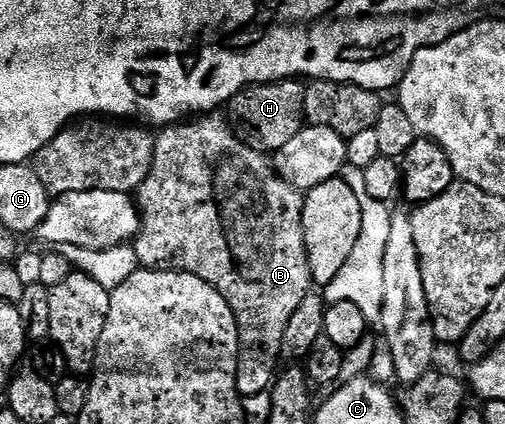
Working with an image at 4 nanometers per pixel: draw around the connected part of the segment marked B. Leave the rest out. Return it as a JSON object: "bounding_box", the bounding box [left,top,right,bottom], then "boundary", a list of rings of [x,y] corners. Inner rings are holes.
{"bounding_box":[132,114,314,398],"boundary":[[[201,114],[188,122],[162,127],[156,133],[155,158],[151,162],[151,174],[147,174],[147,178],[137,187],[135,193],[137,207],[141,214],[141,228],[137,231],[132,246],[141,268],[149,268],[152,272],[190,272],[203,278],[203,282],[207,282],[215,290],[219,290],[219,294],[223,294],[223,298],[229,303],[235,314],[237,323],[237,333],[239,334],[237,395],[244,398],[272,389],[274,379],[279,372],[277,364],[279,365],[281,360],[281,343],[283,334],[287,331],[287,321],[291,319],[291,314],[295,314],[299,302],[303,302],[303,298],[307,298],[314,283],[307,262],[307,246],[303,238],[303,206],[305,205],[303,193],[287,182],[283,182],[283,178],[278,176],[276,170],[273,169],[270,157],[264,152],[251,150],[251,146],[244,144],[233,133],[228,119],[221,117],[220,120],[219,117],[220,115],[217,114]]]}

